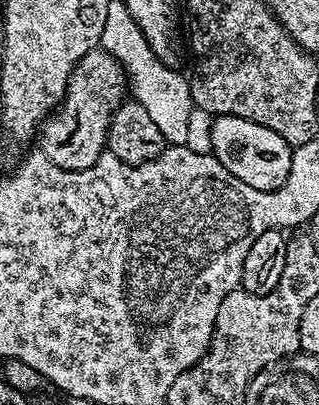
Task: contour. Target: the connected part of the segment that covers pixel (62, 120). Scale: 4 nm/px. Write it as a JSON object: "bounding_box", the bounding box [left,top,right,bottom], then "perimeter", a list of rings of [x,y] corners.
{"bounding_box":[37,47,128,170],"perimeter":[[[97,47],[89,54],[85,54],[85,58],[77,62],[69,78],[67,89],[58,109],[43,121],[37,133],[38,151],[43,152],[45,158],[49,158],[49,162],[53,162],[53,166],[61,170],[85,170],[93,166],[93,162],[97,162],[97,158],[103,155],[107,147],[107,127],[111,125],[111,115],[118,110],[120,104],[124,103],[128,88],[122,66],[108,52],[103,51],[102,47]]]}

